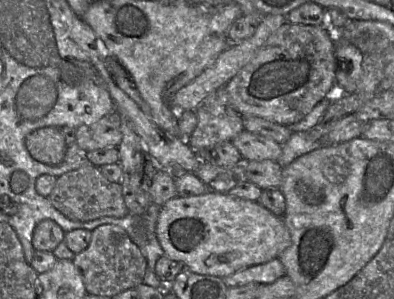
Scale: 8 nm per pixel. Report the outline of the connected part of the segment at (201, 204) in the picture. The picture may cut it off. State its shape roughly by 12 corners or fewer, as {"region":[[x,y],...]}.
{"region":[[208,190],[161,208],[164,256],[225,277],[291,245],[258,201]]}

